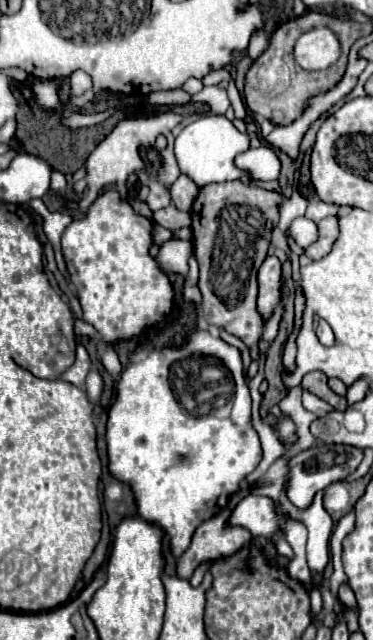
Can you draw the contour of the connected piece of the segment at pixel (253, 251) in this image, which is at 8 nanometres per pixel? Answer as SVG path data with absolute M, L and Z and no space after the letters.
M226 181L226 183L210 183L200 189L194 205L192 205L192 243L194 253L200 265L198 287L202 293L202 311L210 325L226 329L228 333L240 337L252 351L252 359L258 359L258 339L262 335L262 319L256 311L256 267L266 259L270 247L270 233L278 223L278 205L284 201L284 195L278 191L268 191L252 183L242 181Z

